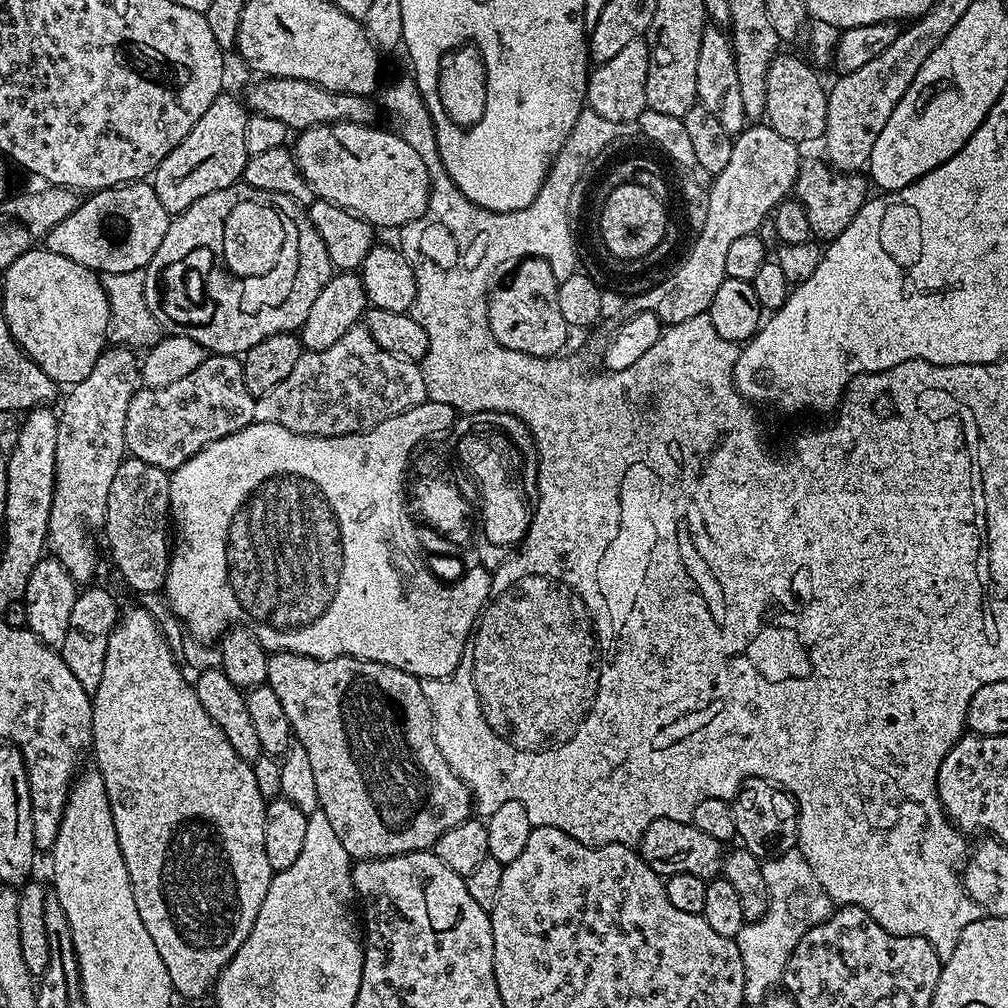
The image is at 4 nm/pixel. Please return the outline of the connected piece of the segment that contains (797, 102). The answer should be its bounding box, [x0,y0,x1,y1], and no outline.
[764,54,828,146]

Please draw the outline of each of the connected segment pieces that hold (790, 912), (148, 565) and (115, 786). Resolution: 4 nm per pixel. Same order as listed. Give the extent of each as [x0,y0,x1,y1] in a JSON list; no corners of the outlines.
[[734,850,834,1006],[102,457,170,594],[94,606,273,1000]]

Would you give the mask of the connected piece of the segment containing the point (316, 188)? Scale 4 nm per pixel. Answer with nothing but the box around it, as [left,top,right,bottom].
[294,124,432,230]

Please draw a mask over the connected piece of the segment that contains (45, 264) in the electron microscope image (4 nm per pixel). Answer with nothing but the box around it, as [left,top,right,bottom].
[2,246,108,386]

